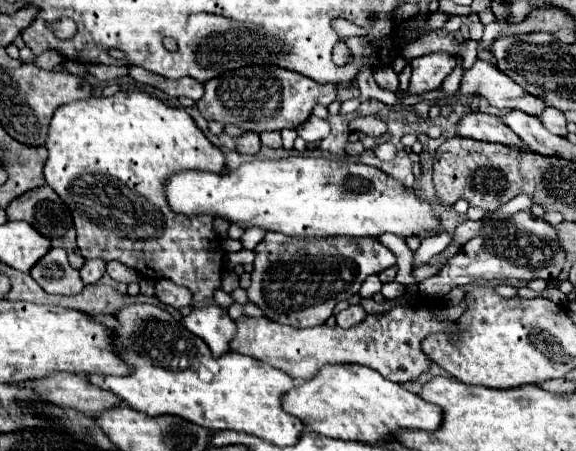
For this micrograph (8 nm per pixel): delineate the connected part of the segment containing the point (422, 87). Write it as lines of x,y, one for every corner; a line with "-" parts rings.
430,53
410,61
412,79
406,95
424,95
436,89
458,65
458,57
450,53

